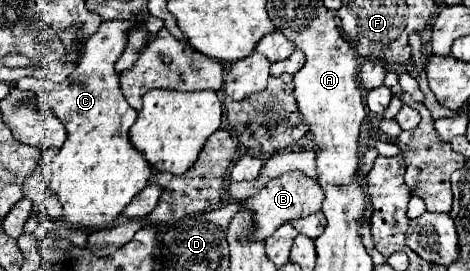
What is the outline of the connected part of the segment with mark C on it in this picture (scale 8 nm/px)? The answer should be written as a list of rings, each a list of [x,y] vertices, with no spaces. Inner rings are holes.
[[[134,16],[132,20],[104,20],[100,24],[100,28],[86,40],[84,54],[82,54],[78,66],[62,84],[54,84],[48,80],[36,80],[34,76],[24,78],[16,84],[20,90],[36,92],[38,104],[50,108],[52,114],[56,118],[60,118],[62,124],[66,126],[68,138],[52,160],[50,190],[58,196],[58,200],[62,204],[62,220],[66,220],[74,226],[80,226],[80,228],[94,228],[94,230],[108,228],[124,212],[124,208],[130,204],[130,200],[148,184],[148,178],[152,176],[150,164],[144,160],[144,156],[140,156],[140,152],[136,152],[132,148],[132,144],[128,140],[128,132],[130,132],[132,124],[136,122],[136,110],[124,100],[124,96],[120,92],[120,84],[118,84],[118,74],[114,72],[114,64],[126,48],[130,28],[134,30],[142,20],[144,20],[144,16]]]

